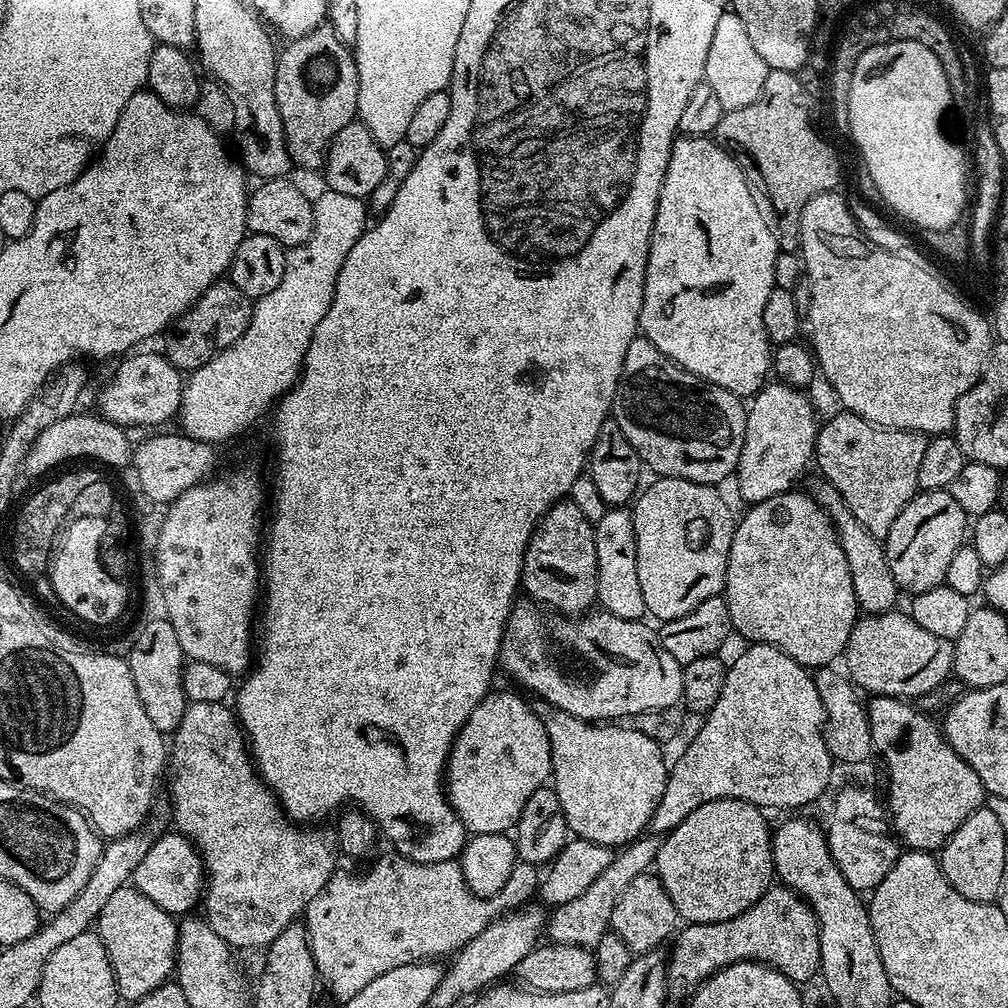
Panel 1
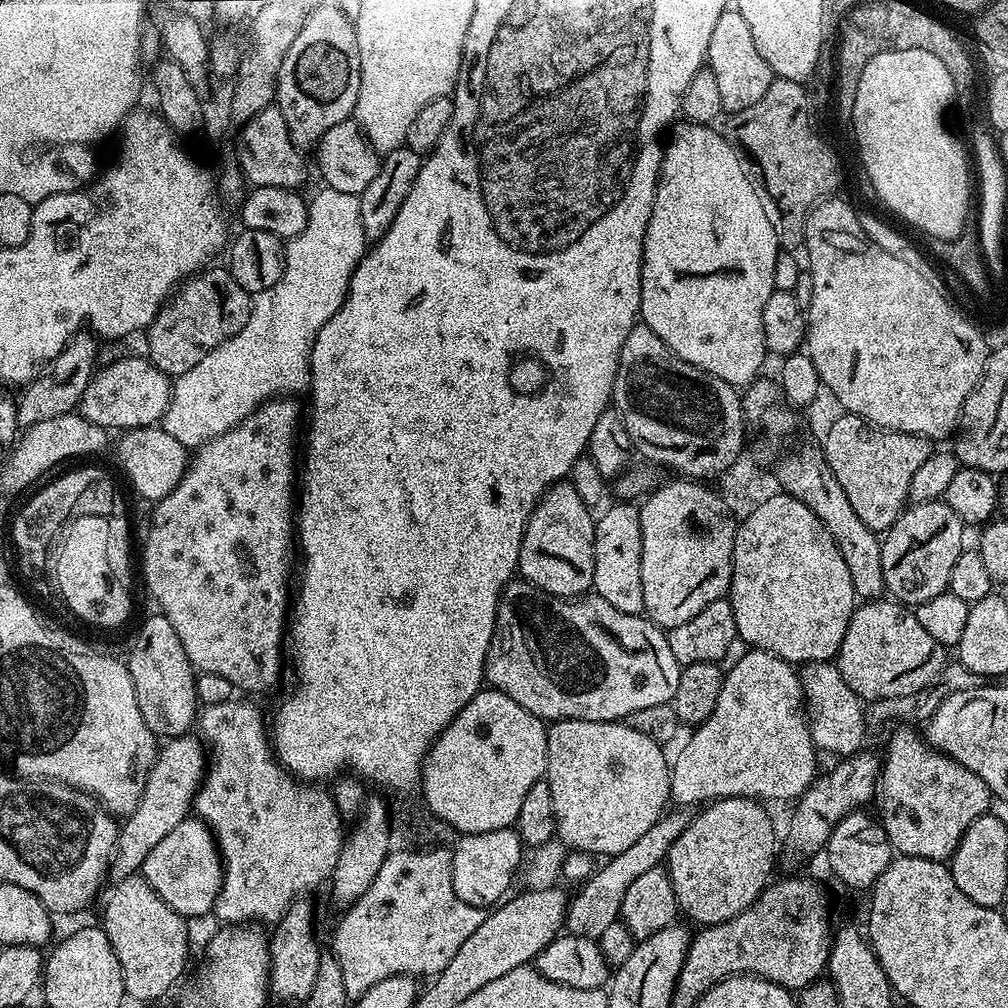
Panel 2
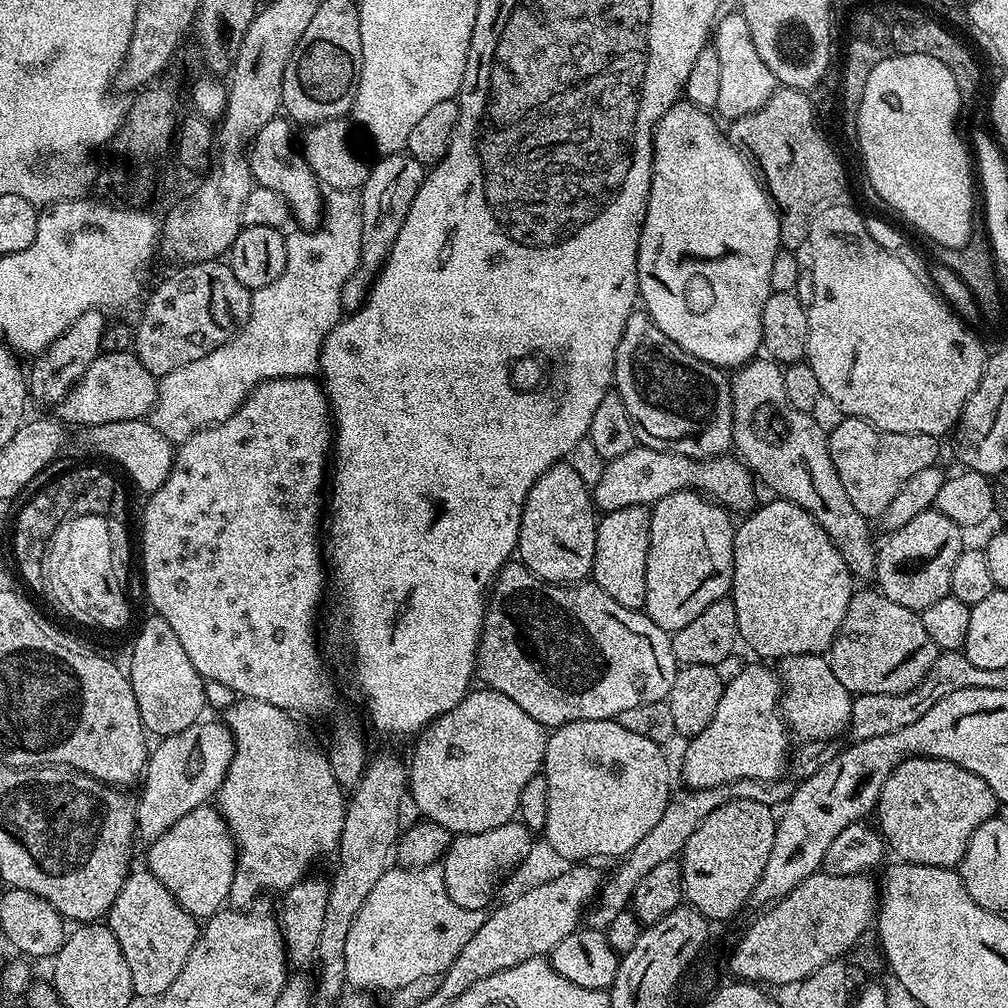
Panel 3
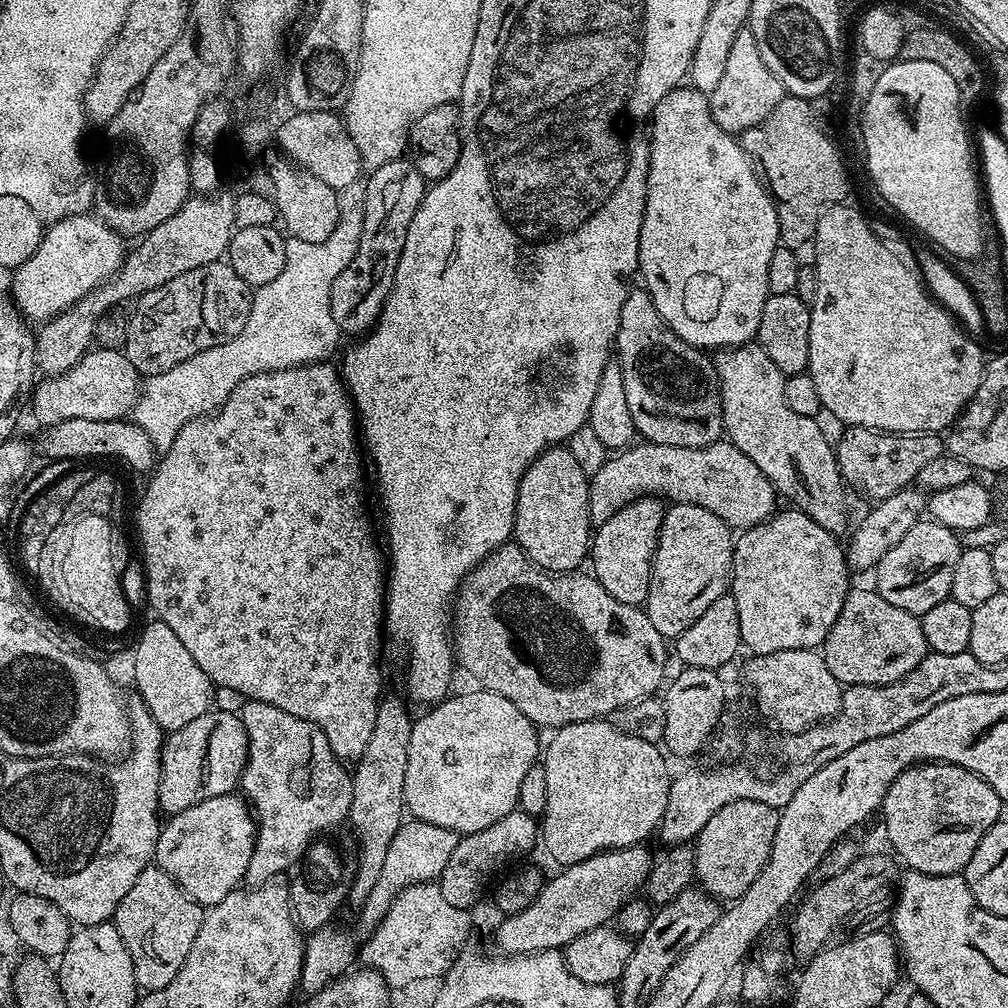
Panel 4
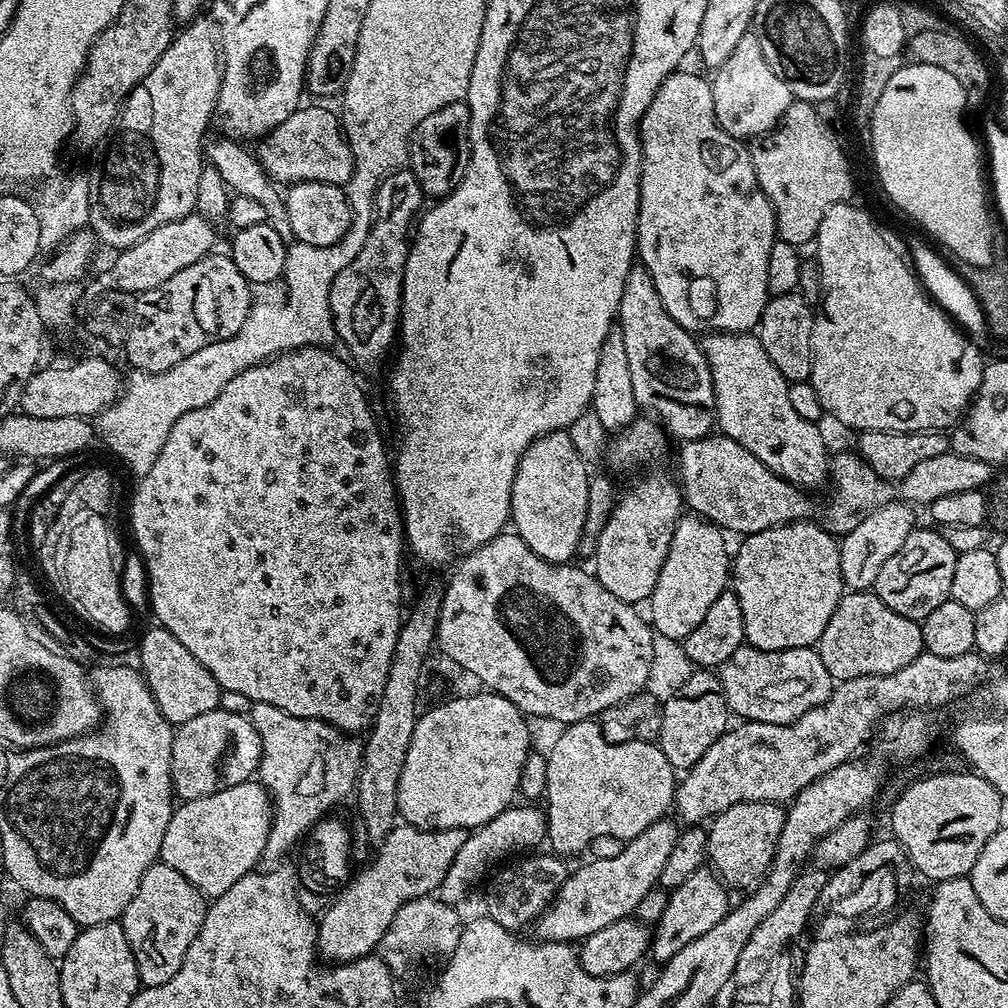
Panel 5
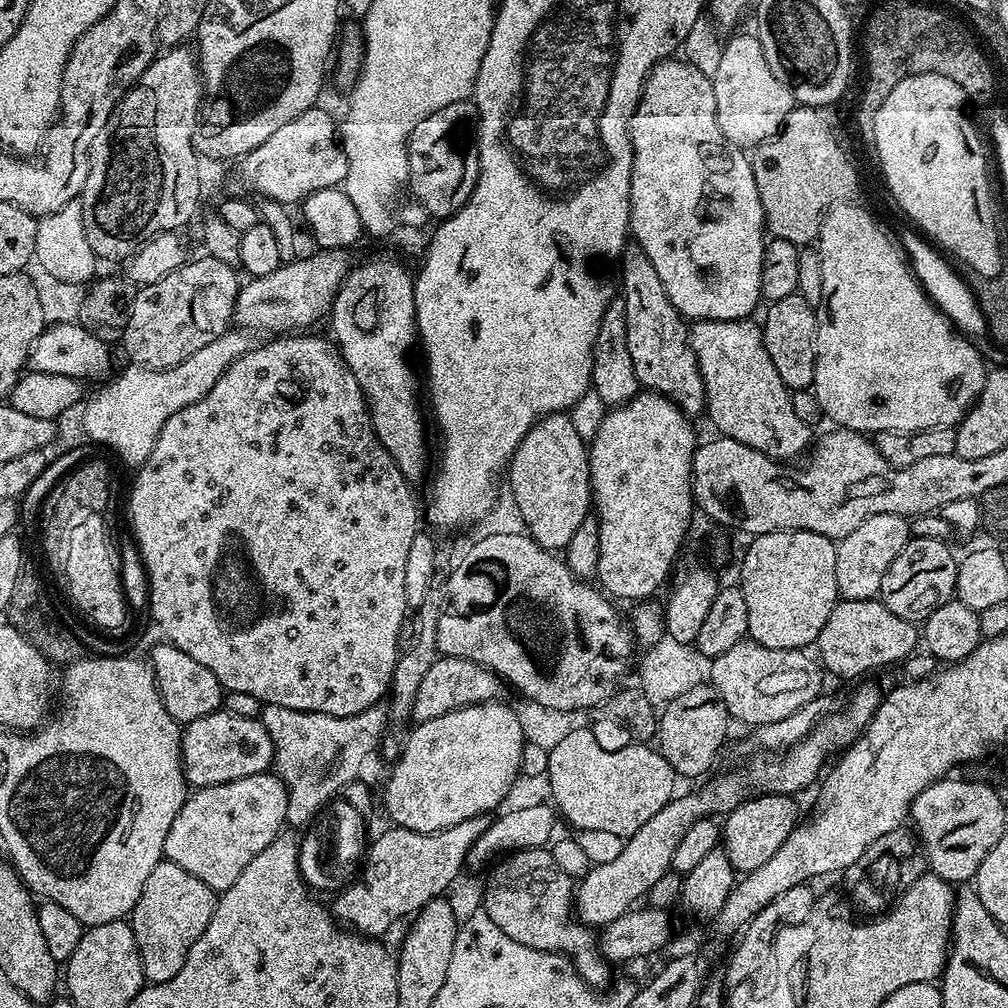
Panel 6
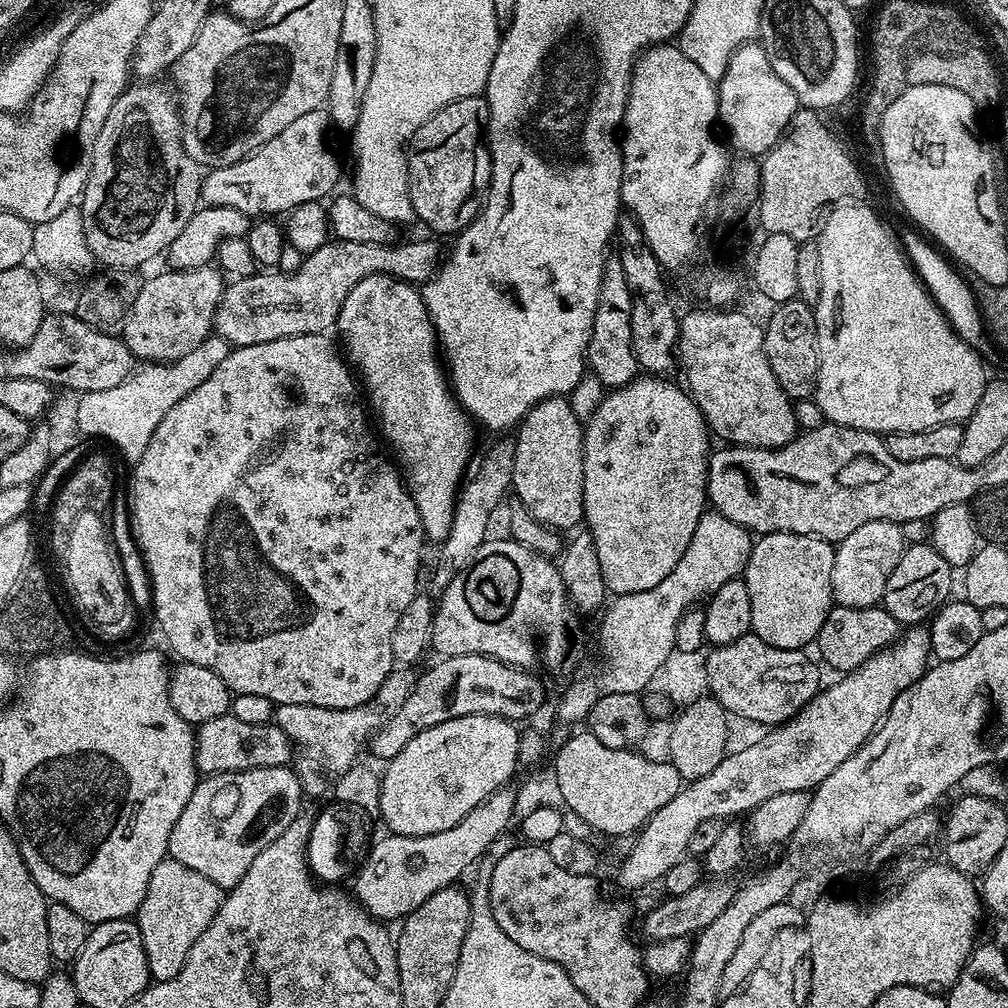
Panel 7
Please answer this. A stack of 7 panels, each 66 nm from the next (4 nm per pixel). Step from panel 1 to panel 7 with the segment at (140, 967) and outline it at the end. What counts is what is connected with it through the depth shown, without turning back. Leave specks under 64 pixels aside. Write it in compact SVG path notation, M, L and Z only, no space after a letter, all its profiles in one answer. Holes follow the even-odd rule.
M166 858L154 866L154 874L150 874L150 882L146 886L146 898L142 898L142 906L134 917L142 934L148 974L153 981L174 978L182 966L186 966L186 958L194 942L198 942L206 926L214 922L225 895L225 889L198 874L198 870L182 866L182 862Z

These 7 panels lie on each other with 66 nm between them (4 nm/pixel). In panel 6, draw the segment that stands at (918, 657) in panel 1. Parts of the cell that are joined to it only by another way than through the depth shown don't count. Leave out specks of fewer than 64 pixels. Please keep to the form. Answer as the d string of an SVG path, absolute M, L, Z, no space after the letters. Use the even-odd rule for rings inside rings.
M840 598L837 599L834 610L830 610L830 618L826 618L826 626L822 626L815 647L820 648L819 663L829 673L832 671L844 680L852 680L875 668L888 668L896 663L899 665L917 651L916 644L918 648L917 625L906 618L898 618L898 614L890 614L890 610L886 610L879 599Z

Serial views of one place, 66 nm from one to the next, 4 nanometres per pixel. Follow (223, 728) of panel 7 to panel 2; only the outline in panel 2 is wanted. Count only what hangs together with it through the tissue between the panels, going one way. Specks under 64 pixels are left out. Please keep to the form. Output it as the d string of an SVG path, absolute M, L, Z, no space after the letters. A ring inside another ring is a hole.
M195 735L174 736L159 749L156 761L148 775L146 790L132 815L119 825L116 834L116 850L110 865L113 881L135 876L143 869L150 850L178 826L178 822L189 819L194 808L196 792L204 780L206 771L206 748Z

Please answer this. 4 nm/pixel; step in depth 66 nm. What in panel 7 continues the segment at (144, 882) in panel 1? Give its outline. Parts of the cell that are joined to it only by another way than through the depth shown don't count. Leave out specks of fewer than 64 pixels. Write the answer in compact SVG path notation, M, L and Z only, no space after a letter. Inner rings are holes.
M288 766L283 768L255 768L241 772L217 772L205 775L197 783L190 802L186 802L186 810L182 810L182 818L178 818L174 830L170 830L168 856L173 860L182 862L182 866L190 866L190 870L198 870L198 874L210 878L210 882L214 882L219 888L225 890L232 888L242 878L242 874L246 874L246 870L250 870L250 862L254 862L254 858L258 858L258 854L262 854L262 850L266 850L266 846L270 846L270 842L274 842L274 838L278 838L278 834L282 834L282 830L286 830L286 826L290 826L290 822L294 822L294 818L301 815L300 800L302 801L303 796L300 789L300 779L296 776L295 771Z

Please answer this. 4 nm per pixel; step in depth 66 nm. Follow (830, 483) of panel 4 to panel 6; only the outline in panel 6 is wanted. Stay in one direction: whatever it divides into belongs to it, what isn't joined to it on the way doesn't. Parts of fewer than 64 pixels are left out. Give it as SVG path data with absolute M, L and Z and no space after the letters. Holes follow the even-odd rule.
M755 319L746 320L697 320L691 325L688 340L692 344L694 350L694 358L698 362L698 370L702 374L702 382L704 383L704 403L706 405L706 416L712 419L712 424L717 428L720 436L729 436L734 438L734 442L742 442L746 446L750 446L754 450L758 450L762 454L766 454L771 460L781 462L795 461L795 456L803 457L809 451L810 445L813 443L813 429L803 424L801 419L794 414L794 407L791 406L792 392L782 382L782 378L778 378L778 370L774 370L774 362L770 362L770 354L766 354L766 346L764 345L764 333L759 323L755 324Z

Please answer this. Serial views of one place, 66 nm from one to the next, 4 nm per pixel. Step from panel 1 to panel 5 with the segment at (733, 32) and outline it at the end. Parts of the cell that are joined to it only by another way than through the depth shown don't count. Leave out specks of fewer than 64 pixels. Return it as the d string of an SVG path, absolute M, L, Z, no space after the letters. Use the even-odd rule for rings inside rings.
M752 30L742 34L730 58L726 58L726 62L715 69L713 76L716 77L711 77L710 83L716 120L720 123L720 129L736 142L748 142L771 132L794 99L787 82L770 70L770 62L766 62L762 55L762 45Z

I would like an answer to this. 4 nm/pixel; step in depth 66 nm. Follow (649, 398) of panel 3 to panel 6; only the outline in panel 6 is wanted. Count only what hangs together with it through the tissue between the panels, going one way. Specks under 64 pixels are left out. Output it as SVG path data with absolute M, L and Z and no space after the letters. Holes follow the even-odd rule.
M635 242L629 243L618 257L620 264L620 276L618 272L618 288L622 293L622 299L626 306L626 343L630 346L630 358L634 362L634 374L638 374L638 382L641 389L649 392L657 392L665 396L679 406L681 412L689 418L696 418L696 415L705 411L704 383L702 374L698 370L698 362L694 358L692 344L688 340L690 331L689 325L683 316L670 302L666 294L666 286L662 286L658 273L654 271L654 265L650 258L646 258L646 250Z

